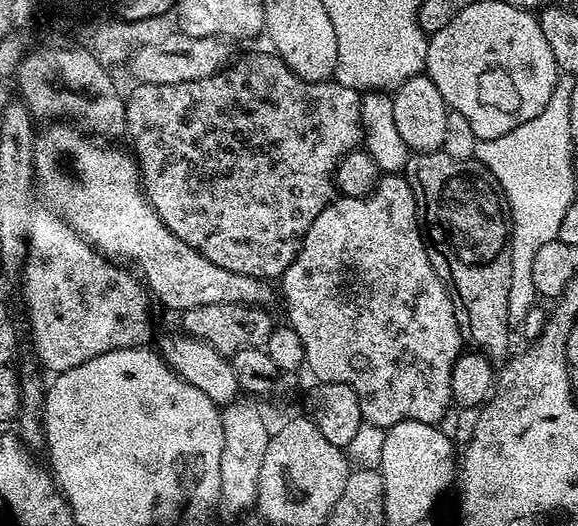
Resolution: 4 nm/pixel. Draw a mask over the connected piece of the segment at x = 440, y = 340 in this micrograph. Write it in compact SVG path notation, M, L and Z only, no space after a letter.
M383 175L380 176L379 184L375 186L375 191L367 197L344 197L342 195L336 196L332 200L331 204L326 205L321 211L321 215L317 215L317 219L313 219L313 227L309 227L309 231L303 236L303 243L299 246L299 253L293 259L293 263L288 267L281 278L281 284L283 284L283 293L281 289L281 297L287 300L287 317L286 320L297 331L297 335L301 335L301 343L305 343L305 365L311 373L315 376L316 382L332 381L333 383L345 383L349 387L353 387L353 391L357 395L357 399L361 403L361 411L363 412L363 420L368 425L376 425L378 429L388 430L392 429L397 423L402 421L420 421L426 425L438 426L442 422L443 418L448 416L449 410L452 408L453 398L451 396L451 376L453 375L453 367L455 361L459 358L461 350L464 348L465 342L463 336L459 334L459 324L457 323L457 315L455 314L455 308L451 302L451 294L441 283L441 279L433 271L433 267L429 263L429 255L427 254L427 244L423 242L423 231L419 227L419 208L415 202L415 196L413 191L409 187L406 176L403 175Z

